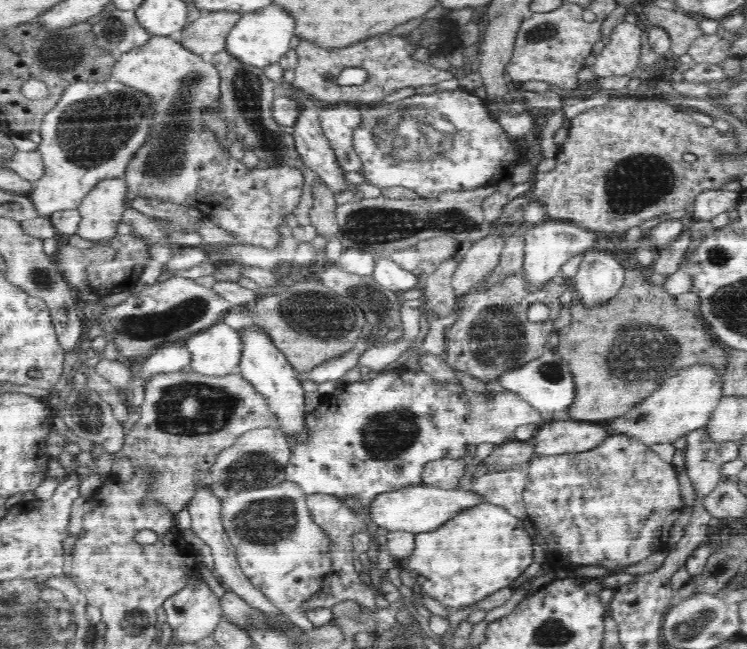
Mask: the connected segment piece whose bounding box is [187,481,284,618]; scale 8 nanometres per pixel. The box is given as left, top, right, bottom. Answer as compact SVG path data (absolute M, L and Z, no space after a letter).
M198 482L196 484L196 494L190 500L187 506L191 514L191 529L197 534L198 538L204 540L211 548L211 554L214 559L214 574L218 577L222 587L227 591L232 591L238 597L244 599L248 606L254 607L256 610L263 612L269 618L280 618L284 613L276 608L270 599L253 586L250 579L242 572L240 565L235 557L234 545L232 545L230 537L226 534L223 522L221 519L221 499L212 494L210 482Z

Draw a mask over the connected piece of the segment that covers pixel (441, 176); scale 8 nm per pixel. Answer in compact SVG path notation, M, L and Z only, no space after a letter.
M466 89L416 93L392 104L372 104L372 108L363 111L360 126L353 134L353 149L363 164L357 171L364 176L366 184L380 189L400 186L413 190L420 197L435 199L446 191L495 188L511 180L514 168L524 158L517 149L516 140L510 141L499 122L492 118L486 100L472 95Z

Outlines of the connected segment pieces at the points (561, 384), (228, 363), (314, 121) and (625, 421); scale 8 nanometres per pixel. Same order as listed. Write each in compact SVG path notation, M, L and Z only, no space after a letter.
M546 346L546 350L540 358L527 362L518 370L510 370L502 374L498 382L502 388L518 393L526 402L540 411L542 418L550 420L552 416L558 420L568 420L568 408L575 399L574 377L570 373L568 363L561 357L560 352Z
M218 320L207 330L185 340L192 355L192 371L210 377L225 376L237 371L242 356L242 335Z
M284 81L282 84L278 83L278 86L284 88L288 98L293 98L300 105L300 114L298 114L297 121L294 123L294 132L291 137L295 141L296 150L300 158L305 162L305 166L318 173L318 176L325 185L336 194L344 190L354 190L354 186L348 184L346 179L344 179L344 170L338 164L335 151L323 133L320 121L318 120L318 110L315 108L316 104L312 101L313 97L310 97L296 85L287 81Z
M695 364L662 382L658 389L644 398L642 404L637 403L630 412L602 421L600 425L610 426L612 430L608 430L609 434L630 436L648 447L654 444L672 444L690 431L706 426L710 414L724 397L722 388L721 375L717 374L712 365Z

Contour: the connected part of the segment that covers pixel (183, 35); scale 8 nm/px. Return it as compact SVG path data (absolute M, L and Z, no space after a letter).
M204 11L175 37L180 45L196 54L216 54L225 49L228 33L243 14L234 11Z

